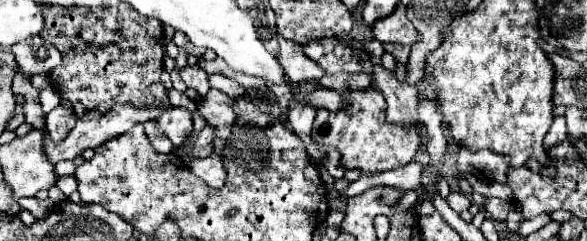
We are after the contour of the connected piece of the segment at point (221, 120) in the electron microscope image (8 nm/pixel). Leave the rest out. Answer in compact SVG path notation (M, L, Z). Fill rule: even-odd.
M209 89L207 95L197 101L197 111L205 119L205 123L215 129L217 137L227 137L229 127L235 123L235 113L233 113L233 99L227 97L219 89Z

